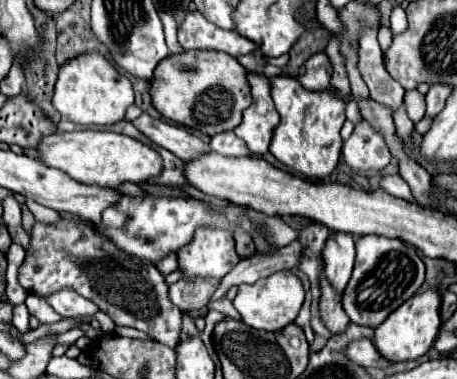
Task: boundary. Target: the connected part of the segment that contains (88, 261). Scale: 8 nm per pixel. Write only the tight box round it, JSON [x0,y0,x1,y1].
[19,217,181,349]

